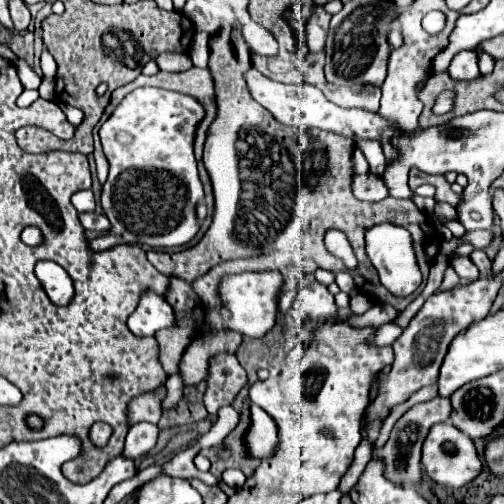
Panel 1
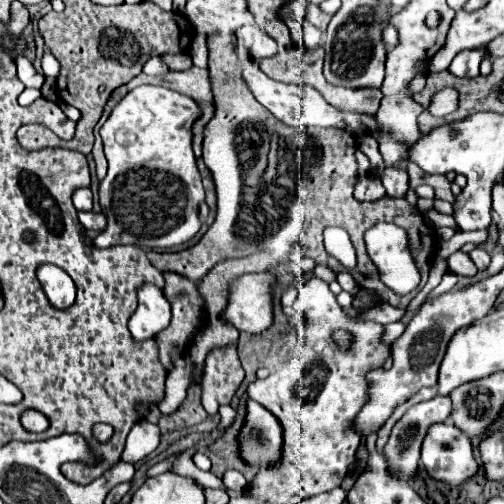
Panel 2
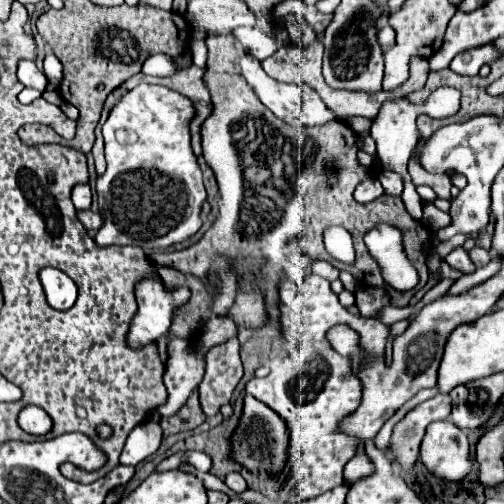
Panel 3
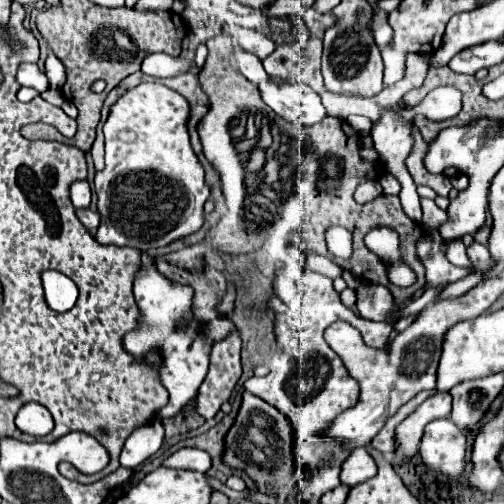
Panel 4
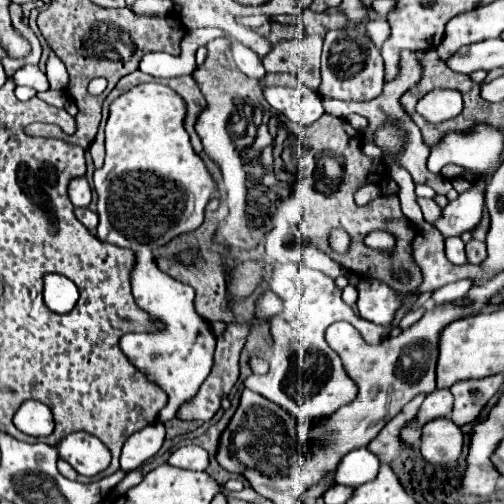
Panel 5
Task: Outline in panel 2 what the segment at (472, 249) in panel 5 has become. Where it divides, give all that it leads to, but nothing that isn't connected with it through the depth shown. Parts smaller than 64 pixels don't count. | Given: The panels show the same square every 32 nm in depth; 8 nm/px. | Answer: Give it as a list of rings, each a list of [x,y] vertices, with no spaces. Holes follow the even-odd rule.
[[[474,248],[470,252],[470,258],[472,262],[478,266],[478,270],[484,270],[488,264],[490,264],[490,254],[484,250],[484,248]]]

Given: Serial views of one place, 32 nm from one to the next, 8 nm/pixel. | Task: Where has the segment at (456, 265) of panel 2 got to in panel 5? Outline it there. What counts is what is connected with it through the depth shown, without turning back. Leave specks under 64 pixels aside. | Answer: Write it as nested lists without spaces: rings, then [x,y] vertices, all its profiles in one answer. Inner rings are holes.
[[[450,236],[444,240],[446,246],[446,256],[452,264],[466,264],[466,254],[464,254],[464,242],[460,236]]]

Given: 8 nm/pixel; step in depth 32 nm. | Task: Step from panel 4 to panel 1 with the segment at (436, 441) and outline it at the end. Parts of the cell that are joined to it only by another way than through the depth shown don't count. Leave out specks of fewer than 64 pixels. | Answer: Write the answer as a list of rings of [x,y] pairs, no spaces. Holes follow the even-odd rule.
[[[440,422],[428,432],[422,446],[422,464],[424,464],[426,474],[434,482],[452,486],[452,488],[460,488],[472,482],[482,470],[482,460],[476,454],[474,442],[464,432],[460,432],[452,422]]]

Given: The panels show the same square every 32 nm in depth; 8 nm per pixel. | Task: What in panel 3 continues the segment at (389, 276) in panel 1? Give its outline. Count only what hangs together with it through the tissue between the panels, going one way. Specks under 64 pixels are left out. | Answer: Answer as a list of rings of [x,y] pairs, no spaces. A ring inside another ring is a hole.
[[[378,224],[364,236],[364,242],[390,286],[404,292],[418,284],[418,274],[402,250],[402,236],[398,228]]]

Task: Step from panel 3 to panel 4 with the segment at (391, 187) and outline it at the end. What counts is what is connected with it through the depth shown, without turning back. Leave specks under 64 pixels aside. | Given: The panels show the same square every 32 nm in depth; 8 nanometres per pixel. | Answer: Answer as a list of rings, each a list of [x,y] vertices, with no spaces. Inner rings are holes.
[[[389,172],[381,176],[379,182],[383,188],[383,194],[385,195],[398,195],[401,190],[399,181]]]

